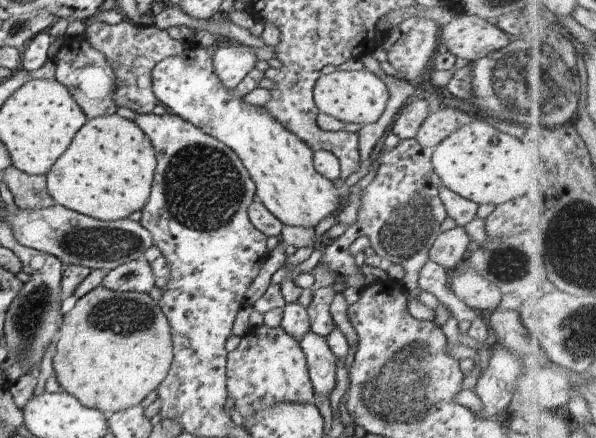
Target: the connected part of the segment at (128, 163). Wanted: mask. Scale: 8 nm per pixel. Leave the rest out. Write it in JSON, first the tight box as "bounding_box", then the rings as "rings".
{"bounding_box":[45,113,156,221],"rings":[[[114,113],[87,119],[45,176],[56,204],[100,221],[117,221],[144,208],[155,168],[156,152],[150,139],[136,122]]]}

